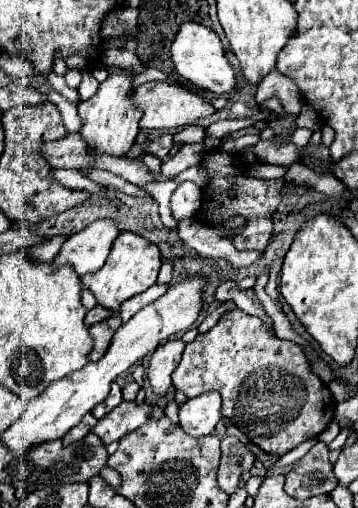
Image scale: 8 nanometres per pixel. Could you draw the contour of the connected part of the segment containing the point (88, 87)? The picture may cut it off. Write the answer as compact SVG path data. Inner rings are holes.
M86 69L86 71L84 71L84 79L82 79L80 87L78 87L80 101L88 101L90 97L94 97L96 91L98 91L98 87L100 87L100 83L98 83L98 81L92 77L92 73Z

